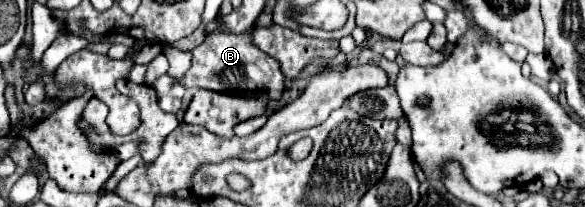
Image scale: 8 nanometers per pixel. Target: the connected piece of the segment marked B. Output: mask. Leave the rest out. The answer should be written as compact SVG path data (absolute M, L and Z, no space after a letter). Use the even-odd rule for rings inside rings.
M218 25L206 35L204 43L192 51L192 67L180 83L185 88L198 87L228 95L252 95L254 91L268 87L268 97L278 99L284 87L284 75L278 61L252 43L252 31L254 27L244 33L232 33Z

